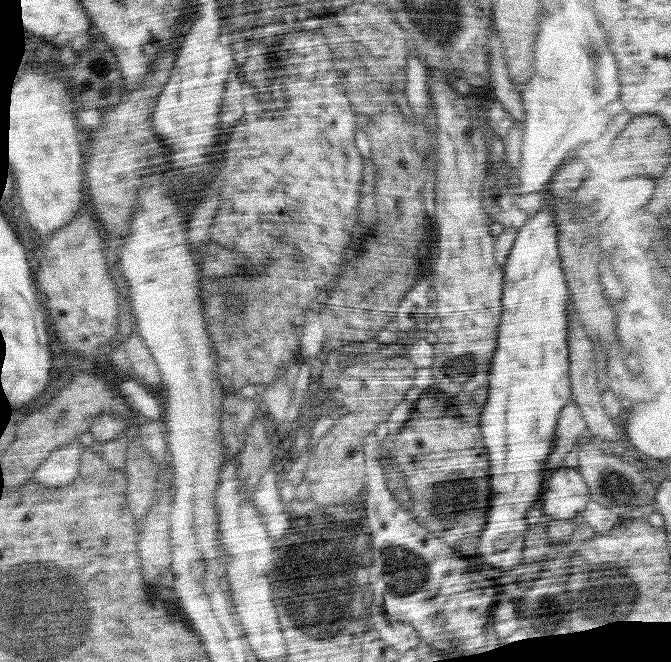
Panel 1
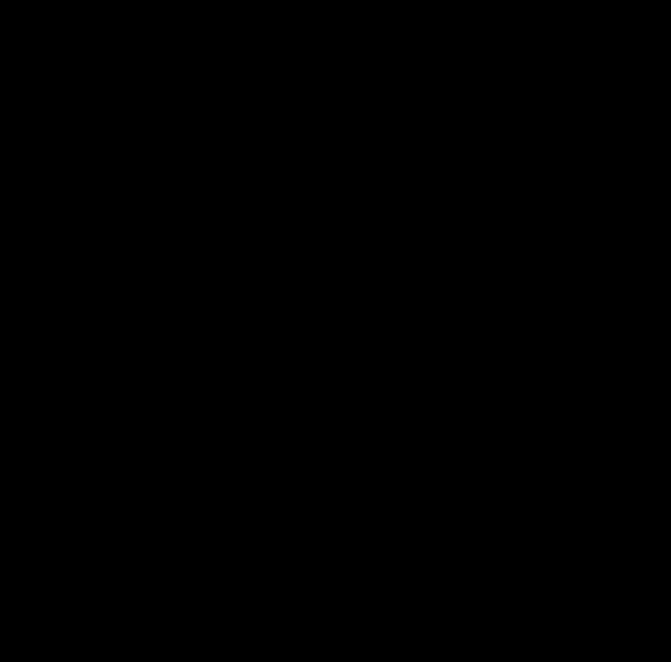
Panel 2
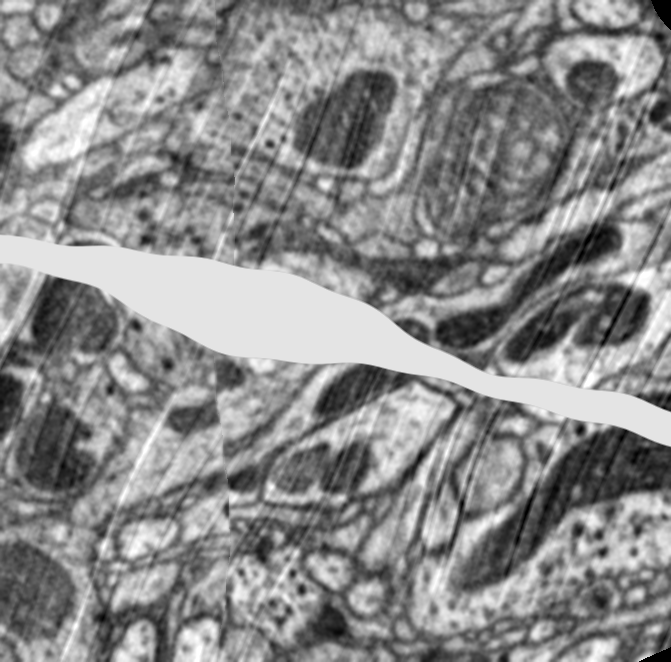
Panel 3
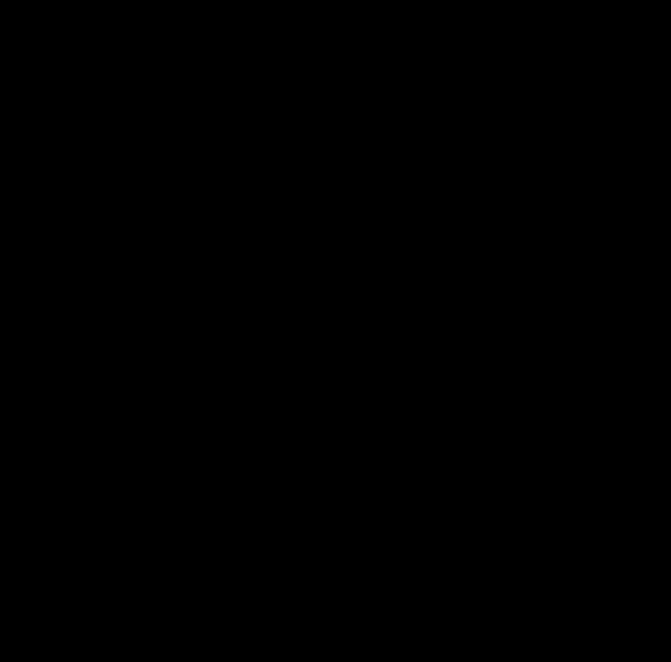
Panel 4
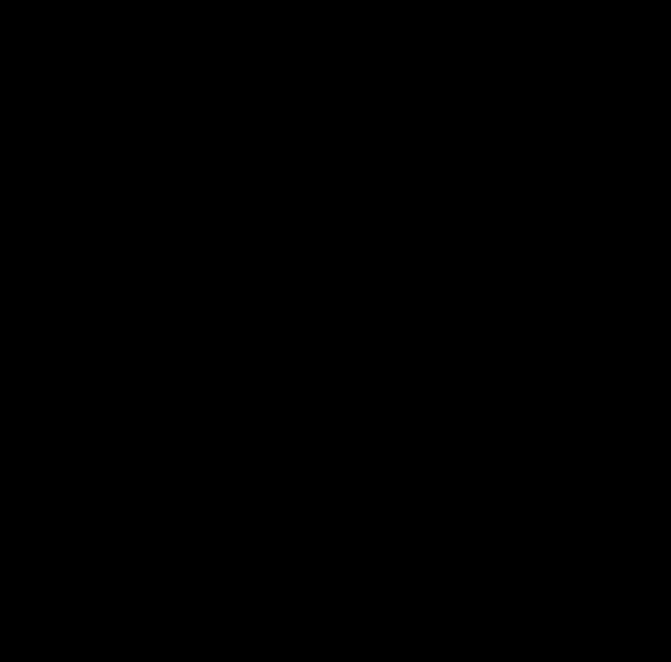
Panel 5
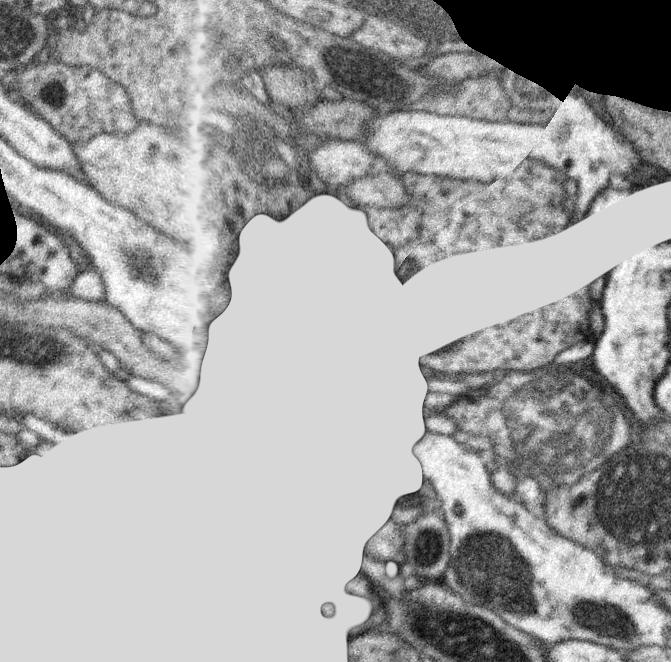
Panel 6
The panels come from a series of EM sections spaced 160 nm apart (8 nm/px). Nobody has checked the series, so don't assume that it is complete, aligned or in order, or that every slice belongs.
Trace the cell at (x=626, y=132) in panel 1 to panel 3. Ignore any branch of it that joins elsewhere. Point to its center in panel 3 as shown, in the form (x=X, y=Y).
(x=493, y=468)

